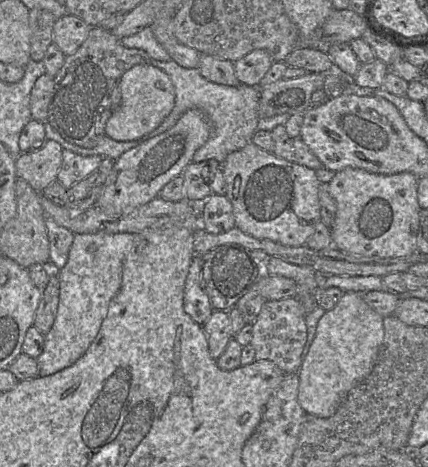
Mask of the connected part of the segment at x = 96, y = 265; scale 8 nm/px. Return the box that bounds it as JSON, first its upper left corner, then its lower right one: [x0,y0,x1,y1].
[36,230,134,376]

